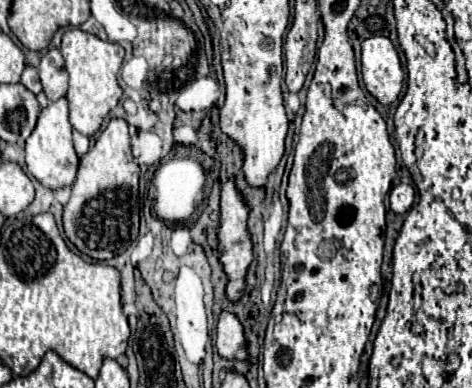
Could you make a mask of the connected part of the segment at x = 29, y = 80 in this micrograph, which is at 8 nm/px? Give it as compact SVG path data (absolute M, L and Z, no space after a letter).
M26 66L26 68L24 68L20 82L22 82L30 92L34 92L34 94L38 94L38 92L42 90L42 84L40 84L40 80L38 80L38 70L36 70L34 66Z

